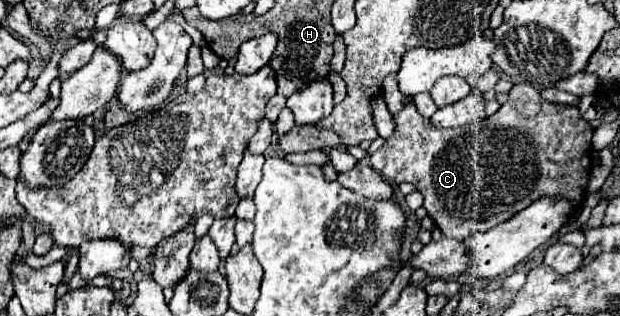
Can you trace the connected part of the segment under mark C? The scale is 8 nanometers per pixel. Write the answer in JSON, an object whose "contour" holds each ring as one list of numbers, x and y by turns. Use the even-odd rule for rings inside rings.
{"contour":[[530,84,512,86,508,102,502,104,494,116,484,118,480,124,450,128,446,134,436,130,430,120,422,118,414,104,406,104,400,112,392,114,392,118,396,124,394,134,370,156,372,168,392,184,414,184,424,196,424,208,446,238,462,240,472,232,486,232,506,222,540,196,560,196,572,206,582,206,592,168,590,138,594,128,580,116,576,106,544,102,540,92]]}

